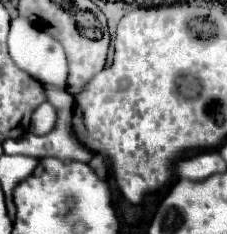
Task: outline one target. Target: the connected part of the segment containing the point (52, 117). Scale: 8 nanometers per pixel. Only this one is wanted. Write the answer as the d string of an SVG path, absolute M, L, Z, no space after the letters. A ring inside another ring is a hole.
M43 102L35 112L33 112L33 116L31 116L31 132L33 134L39 134L39 136L43 136L43 134L47 134L47 132L51 132L53 128L55 128L55 124L57 124L57 110L49 104L49 102Z

